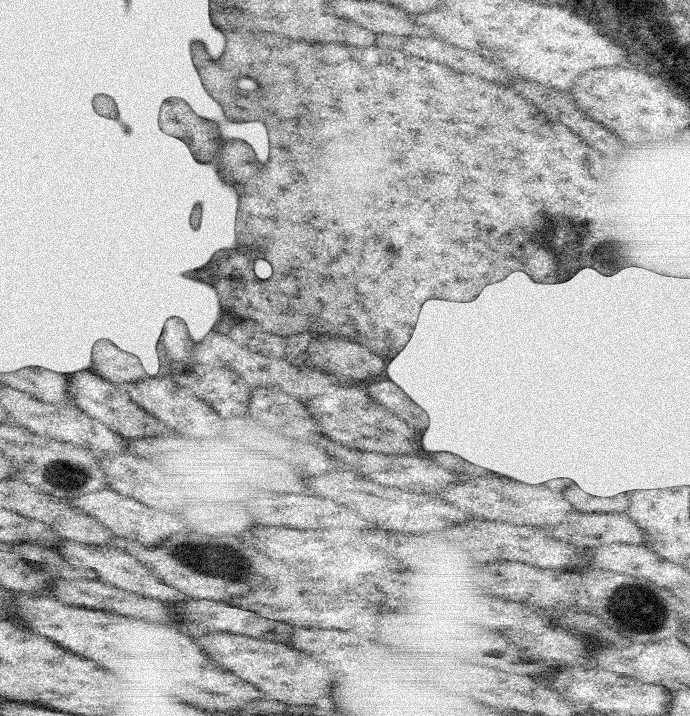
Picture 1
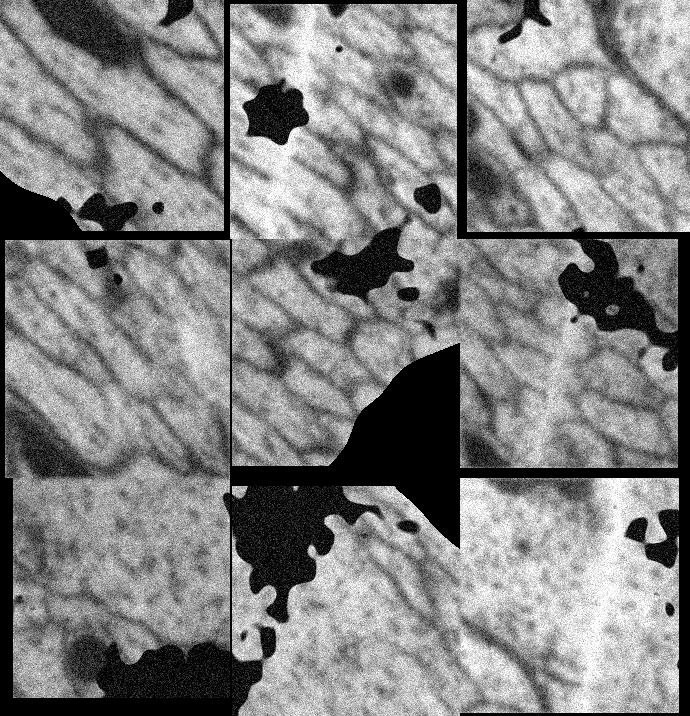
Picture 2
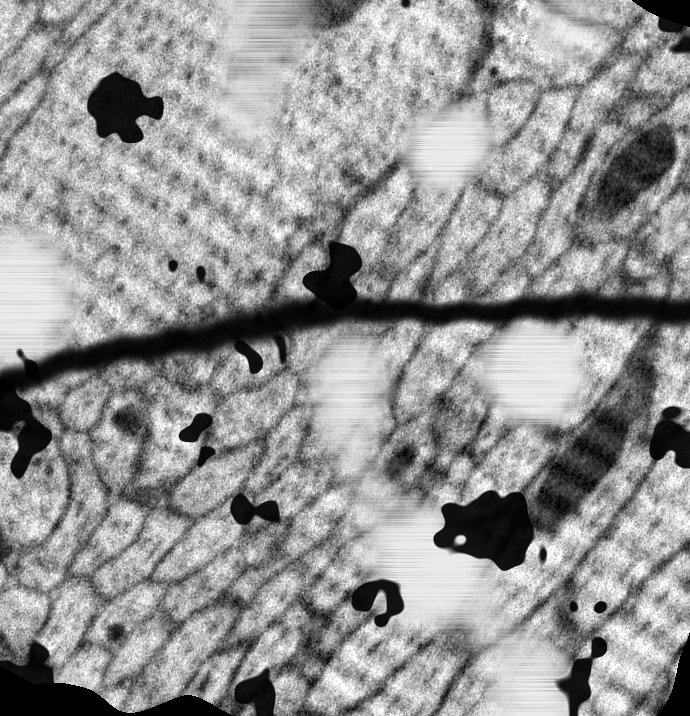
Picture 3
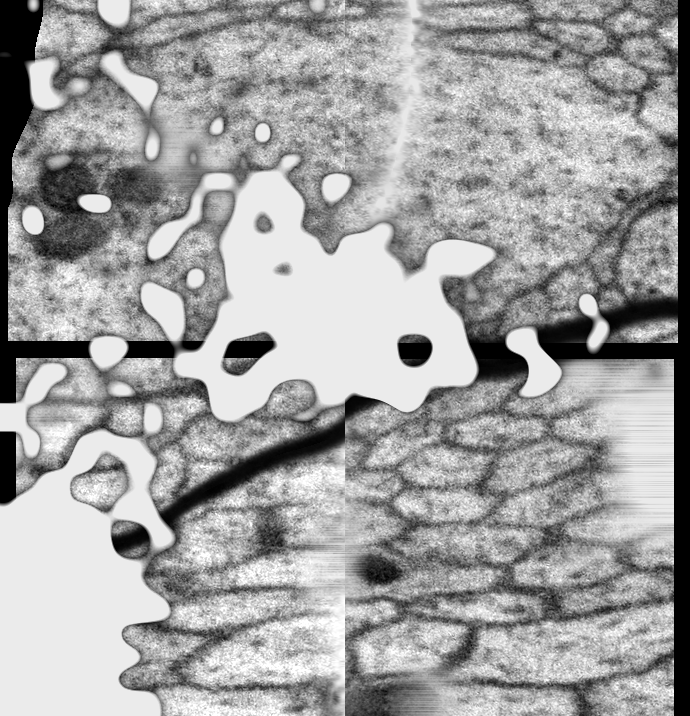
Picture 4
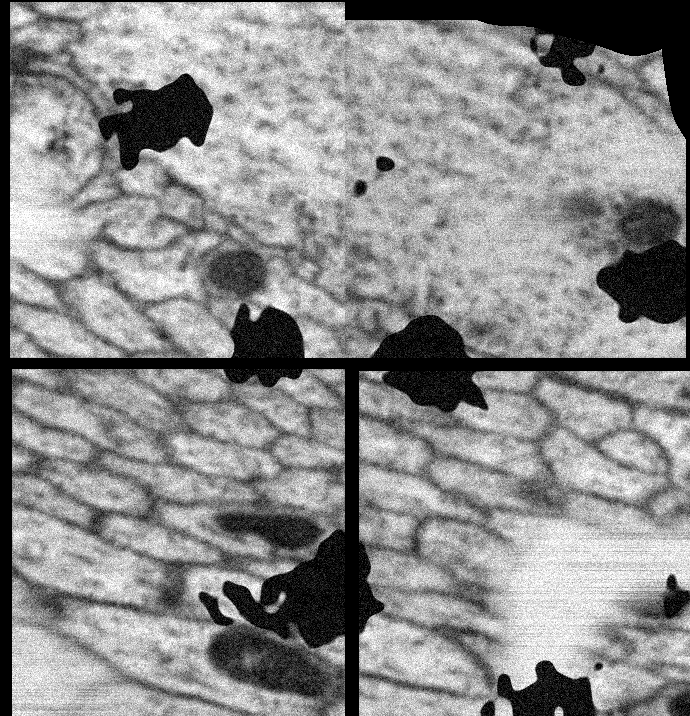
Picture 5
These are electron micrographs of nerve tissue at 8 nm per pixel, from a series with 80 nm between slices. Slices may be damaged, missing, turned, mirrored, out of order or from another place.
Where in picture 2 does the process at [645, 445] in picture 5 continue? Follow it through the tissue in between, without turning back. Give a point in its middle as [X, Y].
[580, 86]

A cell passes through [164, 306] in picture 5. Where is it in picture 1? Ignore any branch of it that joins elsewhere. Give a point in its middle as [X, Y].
[190, 415]

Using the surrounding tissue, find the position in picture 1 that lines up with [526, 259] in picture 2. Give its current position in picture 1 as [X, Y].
[343, 414]

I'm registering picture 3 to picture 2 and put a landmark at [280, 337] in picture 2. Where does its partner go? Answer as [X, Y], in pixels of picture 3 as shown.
[182, 574]

